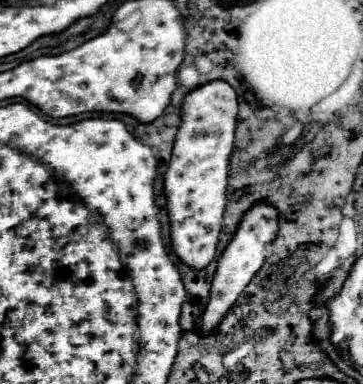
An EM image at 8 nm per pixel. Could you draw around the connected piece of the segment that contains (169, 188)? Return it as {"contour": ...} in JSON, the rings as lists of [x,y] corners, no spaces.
{"contour":[[[208,81],[192,89],[182,101],[180,135],[176,137],[170,167],[164,175],[164,193],[168,199],[172,251],[186,267],[196,271],[208,267],[216,255],[238,107],[238,95],[226,81]]]}

